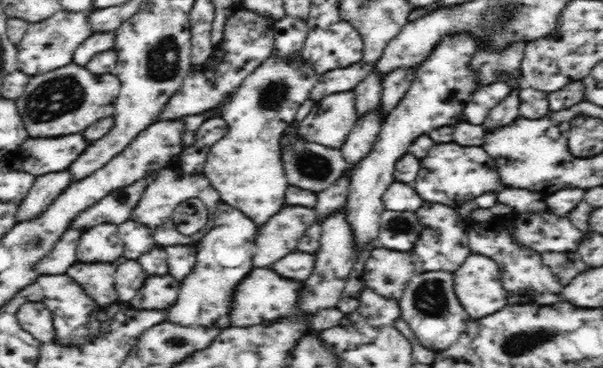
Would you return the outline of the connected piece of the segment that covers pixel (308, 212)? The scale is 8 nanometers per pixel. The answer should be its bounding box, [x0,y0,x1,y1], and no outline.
[253,205,317,267]

